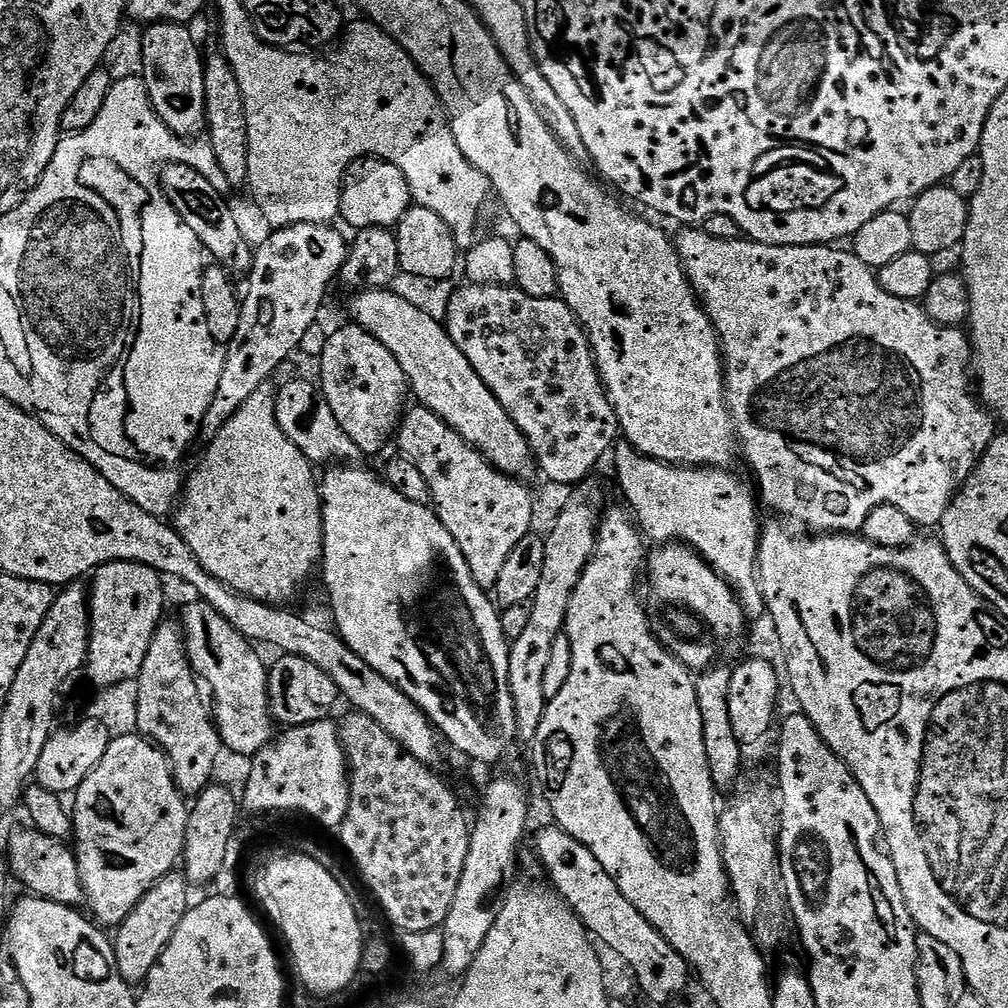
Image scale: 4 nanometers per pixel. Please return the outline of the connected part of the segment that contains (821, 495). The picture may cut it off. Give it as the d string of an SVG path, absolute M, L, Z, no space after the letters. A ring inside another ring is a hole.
M684 226L679 231L674 236L676 253L680 255L684 272L720 340L728 413L732 415L732 425L736 427L739 451L742 456L744 452L749 470L756 475L756 484L760 487L759 503L763 507L765 504L773 508L780 515L777 517L793 516L804 527L801 529L812 534L859 533L866 518L870 518L872 511L883 504L902 510L902 514L906 514L906 518L910 518L917 526L939 525L953 495L964 487L976 469L976 463L982 459L984 451L998 434L996 417L984 407L970 383L970 341L967 331L963 327L943 328L929 318L923 303L886 294L886 290L880 288L880 277L873 268L866 266L866 262L862 262L855 252L843 252L840 249L843 247L827 244L774 246L747 238L727 240L714 238L700 226Z

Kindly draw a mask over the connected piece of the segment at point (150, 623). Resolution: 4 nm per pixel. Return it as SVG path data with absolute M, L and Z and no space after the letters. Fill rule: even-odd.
M132 560L103 564L96 569L91 580L88 606L92 617L92 638L88 641L87 667L92 668L92 680L100 684L98 686L101 689L127 680L135 681L142 670L142 662L146 662L146 650L150 650L150 642L154 638L156 628L166 616L164 612L165 581L149 564L136 564Z

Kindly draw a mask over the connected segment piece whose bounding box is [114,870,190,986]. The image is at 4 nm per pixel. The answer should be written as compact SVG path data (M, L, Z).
M174 870L169 876L163 876L145 894L142 902L115 929L114 943L118 970L127 984L143 985L148 979L150 970L154 970L170 938L174 938L174 930L178 930L178 922L182 922L182 918L189 910L188 891L190 891L190 885L187 876L183 871Z

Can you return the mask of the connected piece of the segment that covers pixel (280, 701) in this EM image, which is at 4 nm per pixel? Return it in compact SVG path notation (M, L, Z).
M281 655L279 659L276 665L271 665L268 673L268 705L273 721L277 725L284 724L285 729L290 729L329 719L336 703L341 703L342 700L334 678L326 674L326 670L314 666L314 662L306 662L306 658Z

